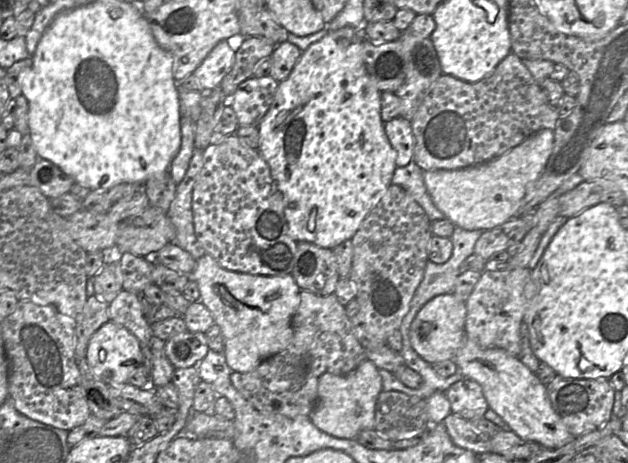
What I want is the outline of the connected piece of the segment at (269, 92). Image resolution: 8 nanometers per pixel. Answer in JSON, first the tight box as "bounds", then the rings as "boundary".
{"bounds":[229,75,279,126],"boundary":[[[271,75],[242,82],[229,99],[240,126],[258,126],[268,112],[279,82]]]}

